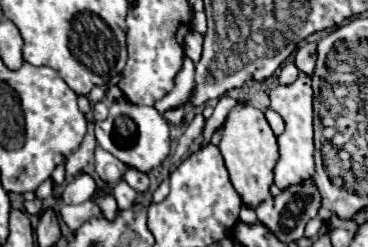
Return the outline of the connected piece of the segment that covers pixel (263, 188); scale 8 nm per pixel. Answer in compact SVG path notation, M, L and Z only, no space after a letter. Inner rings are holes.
M238 103L226 117L220 151L224 157L224 165L230 173L230 183L240 195L242 203L250 209L256 209L262 201L270 197L270 185L274 183L274 165L278 163L278 145L276 135L268 127L268 121L260 109L246 107Z

